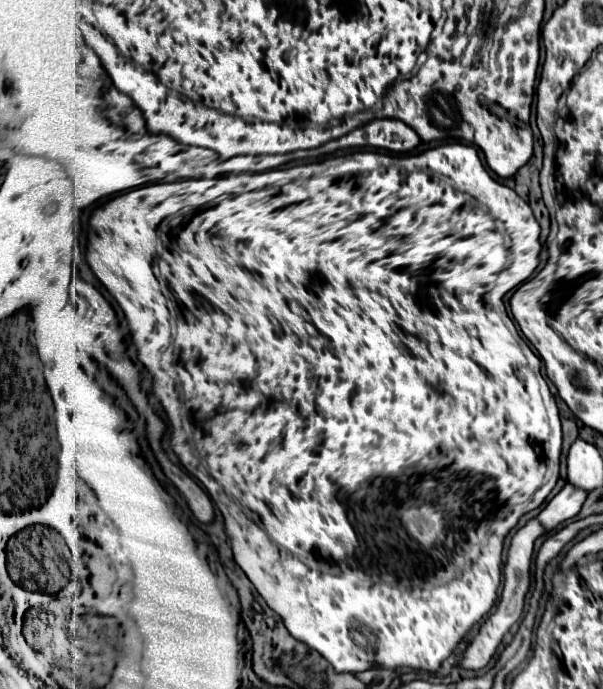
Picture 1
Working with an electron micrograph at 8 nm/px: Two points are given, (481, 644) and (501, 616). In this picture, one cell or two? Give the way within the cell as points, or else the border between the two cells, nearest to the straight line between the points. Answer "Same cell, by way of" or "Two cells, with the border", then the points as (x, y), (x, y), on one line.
Same cell, by way of (492, 642)

